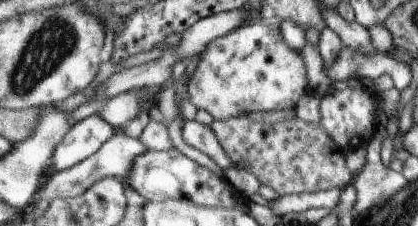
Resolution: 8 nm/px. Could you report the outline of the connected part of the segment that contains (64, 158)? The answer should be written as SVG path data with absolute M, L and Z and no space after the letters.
M90 115L74 125L53 156L52 172L61 171L86 160L119 130L100 115Z

